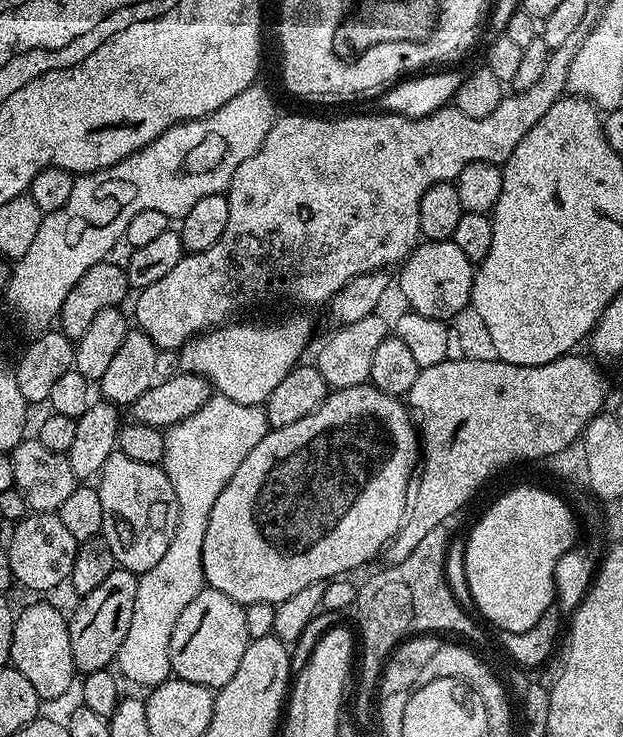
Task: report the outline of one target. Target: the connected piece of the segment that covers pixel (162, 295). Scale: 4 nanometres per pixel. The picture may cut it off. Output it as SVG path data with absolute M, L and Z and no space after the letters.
M556 50L551 53L546 62L546 70L542 70L542 78L538 78L538 82L534 82L534 86L530 86L530 90L522 90L521 92L513 91L511 94L505 95L503 100L498 102L498 107L491 114L486 114L486 118L469 118L466 114L462 114L462 110L458 110L455 106L445 106L440 108L434 114L423 116L422 118L410 118L409 116L393 116L391 114L379 114L380 116L344 116L341 120L319 120L316 116L284 116L281 115L276 123L272 125L270 134L266 134L266 142L262 142L262 146L250 158L246 158L246 162L242 162L242 166L238 166L238 170L234 170L234 178L228 183L227 197L230 206L230 218L226 218L226 230L222 230L222 238L218 238L218 242L214 242L214 246L210 246L210 250L202 250L201 252L189 252L183 256L178 262L178 266L171 268L159 282L154 282L154 286L146 286L139 289L136 300L136 320L134 316L134 324L141 332L145 332L148 337L155 342L157 349L173 348L179 350L188 343L189 340L196 339L201 332L207 332L209 328L219 328L222 324L227 324L239 314L243 308L252 308L255 304L260 304L264 299L268 300L285 300L288 304L323 304L327 305L333 296L343 290L351 279L359 275L365 275L367 272L378 271L380 269L391 269L393 266L403 264L404 259L412 253L416 245L421 243L420 234L420 203L422 202L422 194L426 194L426 190L430 190L430 186L435 184L447 184L455 181L458 174L462 174L462 170L466 170L466 166L470 166L470 162L490 162L491 164L504 165L510 158L510 154L514 154L514 146L518 146L518 142L522 142L522 138L526 138L526 134L530 134L530 130L534 130L534 126L538 126L538 122L542 118L542 114L546 114L546 110L550 110L550 106L554 106L554 102L558 102L560 97L565 95L568 87L568 75L570 74L570 62L572 61L572 52L568 50Z

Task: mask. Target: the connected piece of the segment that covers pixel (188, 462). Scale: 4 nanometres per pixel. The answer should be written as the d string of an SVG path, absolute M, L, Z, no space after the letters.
M213 394L197 412L190 414L190 418L164 432L162 467L178 498L178 526L158 566L139 573L134 618L114 661L125 681L128 679L132 684L141 684L144 690L151 690L172 676L170 634L174 634L174 622L178 622L182 610L186 610L186 606L190 606L206 587L202 570L202 538L206 538L210 510L214 510L218 494L226 490L226 482L234 478L234 470L242 466L246 454L250 454L269 431L261 405L234 402L234 398Z

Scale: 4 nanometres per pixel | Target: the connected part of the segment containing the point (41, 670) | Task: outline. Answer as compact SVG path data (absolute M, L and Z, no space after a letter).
M32 604L24 613L15 617L12 641L8 655L11 667L30 681L30 686L40 695L41 701L56 700L68 692L77 679L76 663L70 654L69 617L64 616L52 604Z

